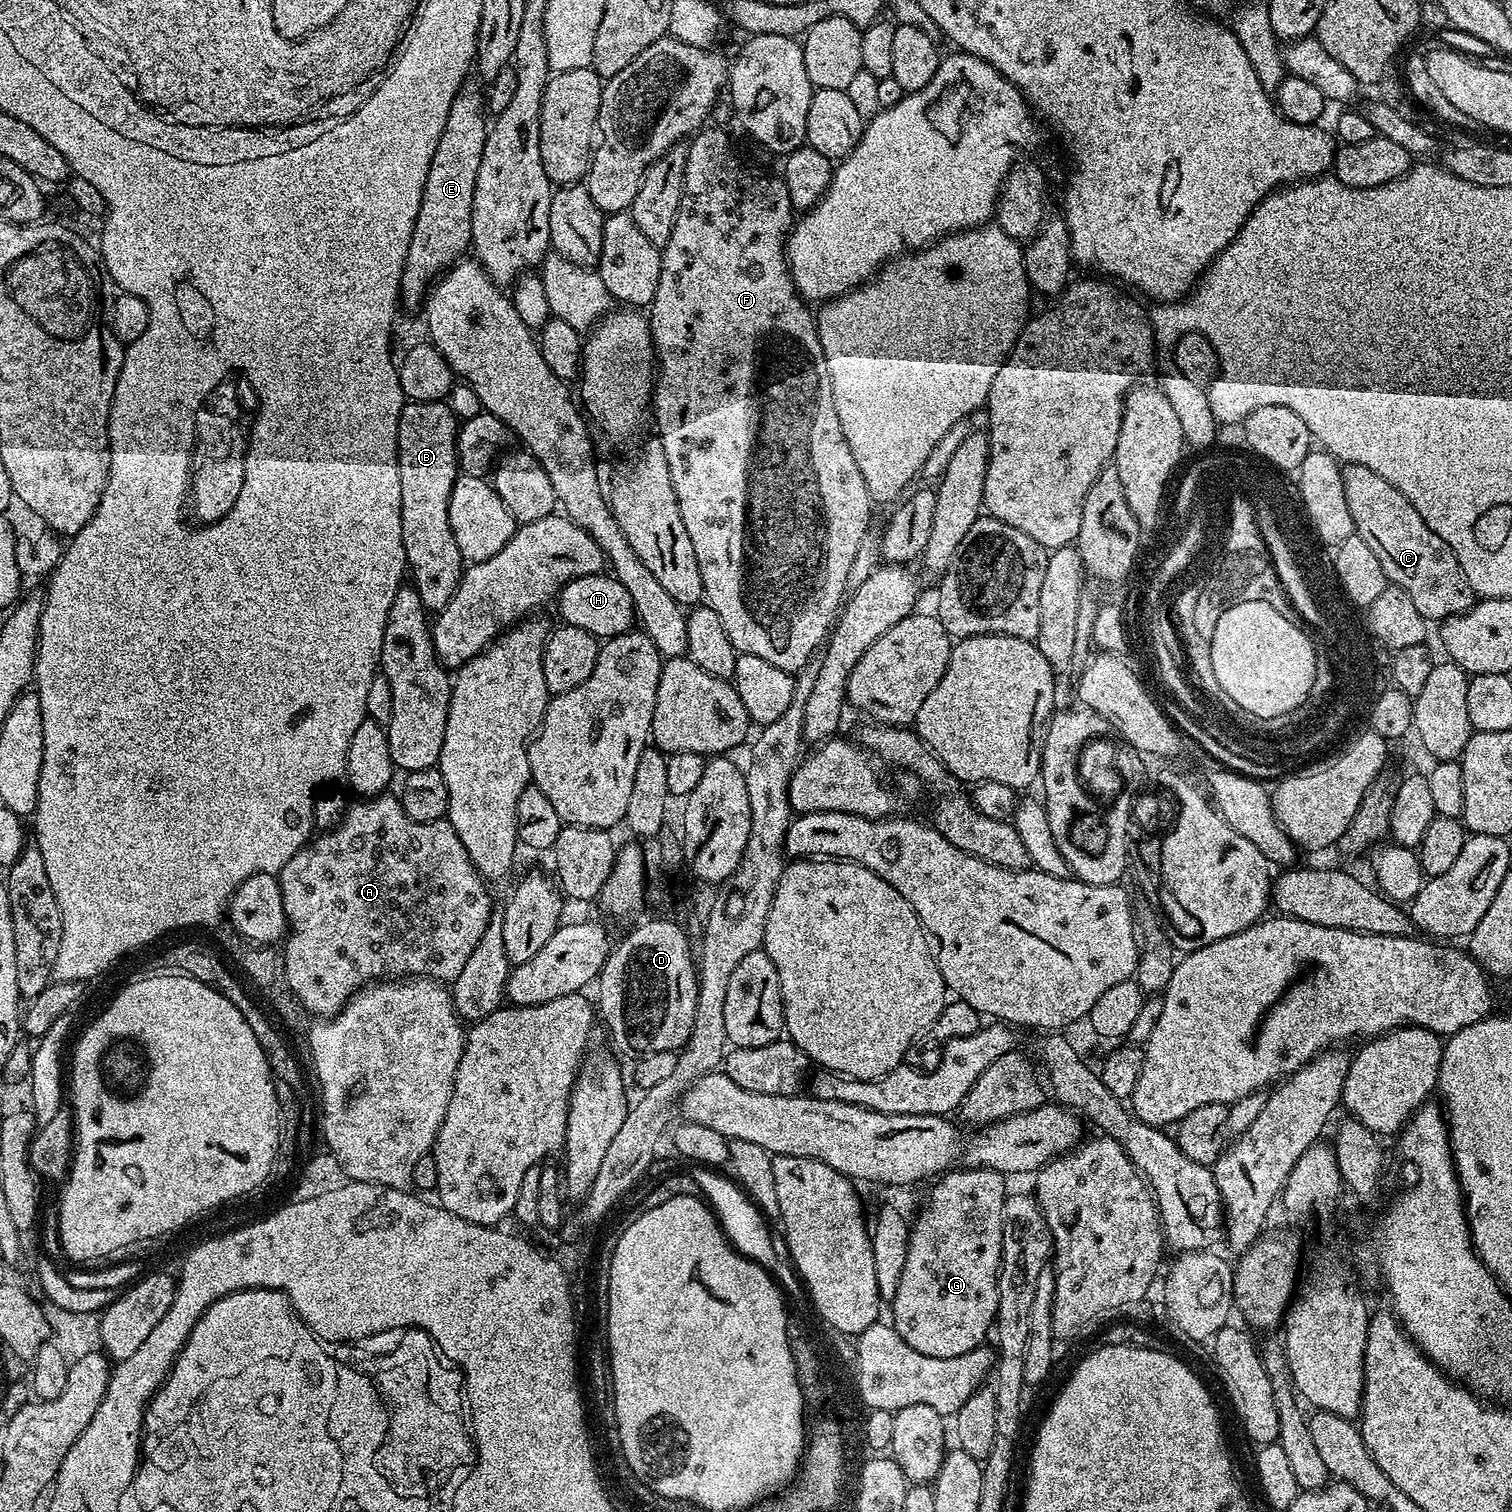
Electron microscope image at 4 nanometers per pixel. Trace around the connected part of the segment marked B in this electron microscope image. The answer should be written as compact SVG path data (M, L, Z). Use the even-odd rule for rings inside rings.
M414 400L405 403L398 418L398 474L402 478L402 546L408 559L407 571L416 593L429 613L441 612L458 586L466 562L460 557L458 542L450 530L450 494L458 475L456 429L458 419L444 400Z

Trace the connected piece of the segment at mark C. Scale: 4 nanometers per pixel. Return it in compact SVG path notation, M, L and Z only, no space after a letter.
M1345 463L1340 473L1342 486L1346 490L1346 504L1350 506L1350 518L1354 518L1355 535L1361 536L1370 550L1374 550L1378 562L1382 562L1382 570L1389 585L1406 590L1414 606L1418 606L1418 614L1422 614L1429 622L1443 622L1470 610L1477 603L1478 597L1466 582L1462 566L1458 566L1458 558L1454 558L1454 550L1450 550L1450 546L1442 542L1442 538L1438 538L1438 534L1434 534L1426 522L1422 522L1422 514L1410 506L1406 494L1402 494L1402 490L1394 490L1394 486L1390 486L1382 474L1374 474L1374 470L1366 470L1366 466L1361 464Z

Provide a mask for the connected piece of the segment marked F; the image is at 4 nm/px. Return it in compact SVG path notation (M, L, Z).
M720 126L701 127L687 145L684 193L670 242L666 242L660 254L662 274L650 305L652 347L658 365L658 375L650 397L650 412L656 415L655 435L662 442L662 450L666 450L666 466L670 466L670 482L674 482L682 526L686 526L686 534L690 534L690 542L694 546L694 558L698 558L707 607L718 614L737 653L745 652L754 654L754 658L766 658L766 662L774 662L778 670L795 674L800 667L806 666L807 659L827 641L840 615L846 599L846 578L850 566L853 565L862 536L874 520L874 501L866 490L866 478L862 478L858 462L854 462L854 454L850 454L846 434L842 434L838 410L834 410L832 383L816 333L813 309L808 309L811 307L797 292L788 269L786 245L794 223L790 194L779 175L759 176L751 172L736 157L732 140L724 132L727 131Z

